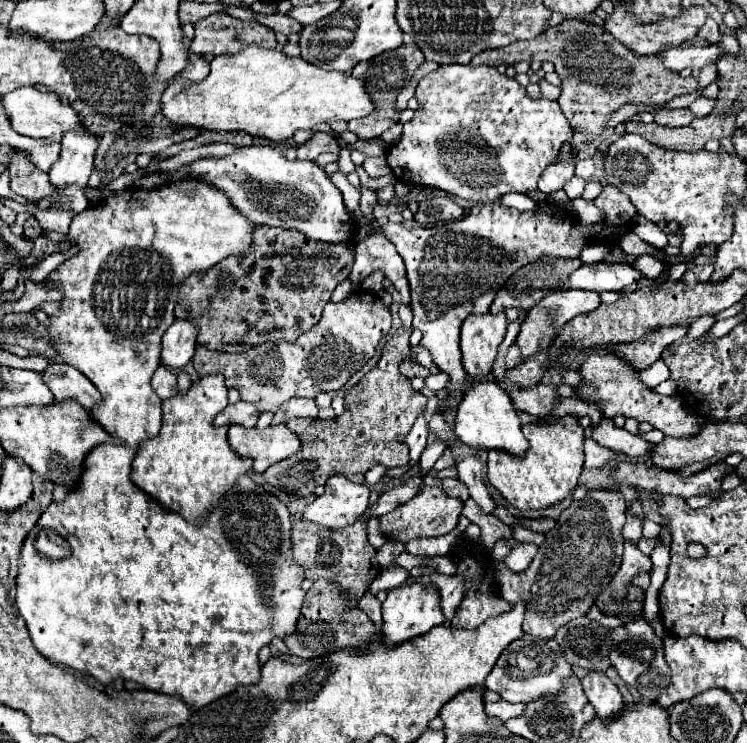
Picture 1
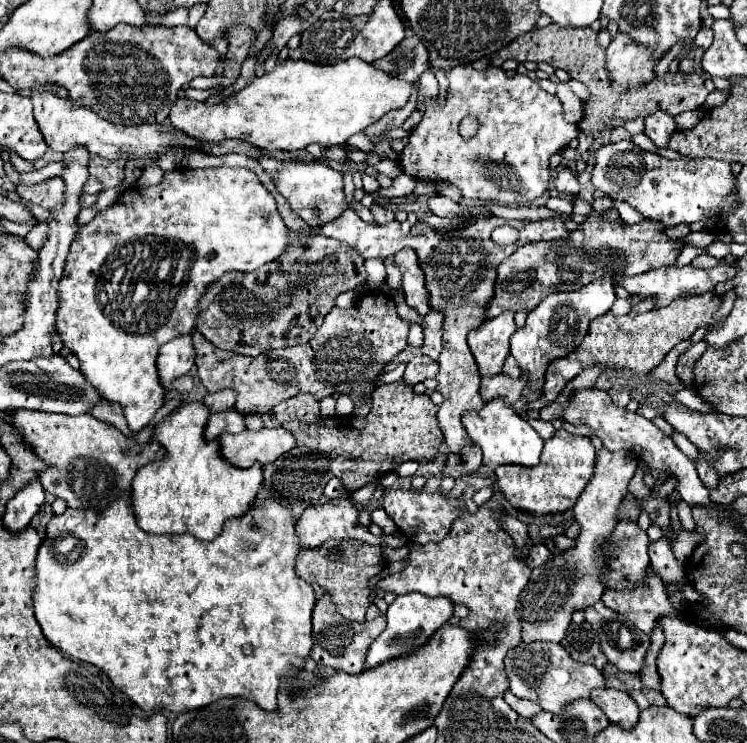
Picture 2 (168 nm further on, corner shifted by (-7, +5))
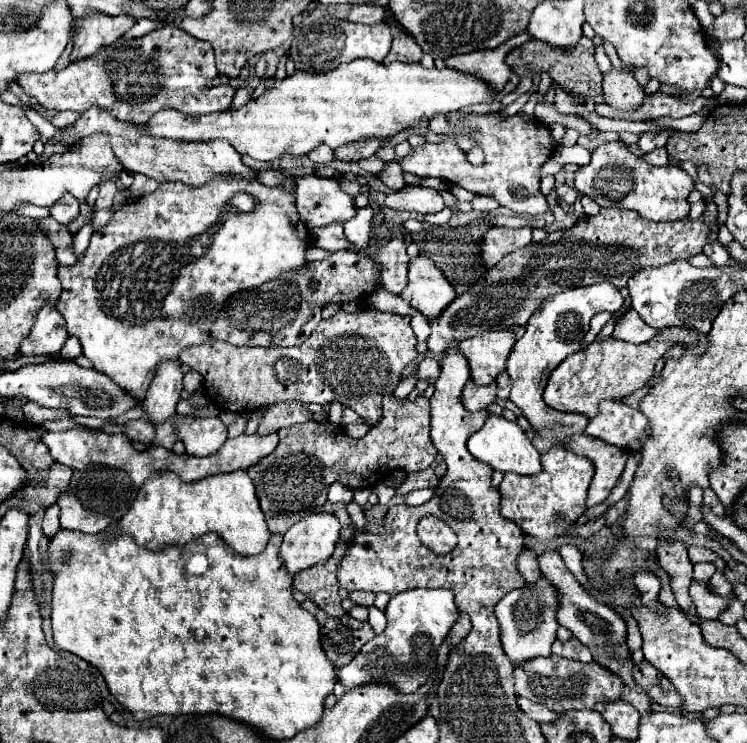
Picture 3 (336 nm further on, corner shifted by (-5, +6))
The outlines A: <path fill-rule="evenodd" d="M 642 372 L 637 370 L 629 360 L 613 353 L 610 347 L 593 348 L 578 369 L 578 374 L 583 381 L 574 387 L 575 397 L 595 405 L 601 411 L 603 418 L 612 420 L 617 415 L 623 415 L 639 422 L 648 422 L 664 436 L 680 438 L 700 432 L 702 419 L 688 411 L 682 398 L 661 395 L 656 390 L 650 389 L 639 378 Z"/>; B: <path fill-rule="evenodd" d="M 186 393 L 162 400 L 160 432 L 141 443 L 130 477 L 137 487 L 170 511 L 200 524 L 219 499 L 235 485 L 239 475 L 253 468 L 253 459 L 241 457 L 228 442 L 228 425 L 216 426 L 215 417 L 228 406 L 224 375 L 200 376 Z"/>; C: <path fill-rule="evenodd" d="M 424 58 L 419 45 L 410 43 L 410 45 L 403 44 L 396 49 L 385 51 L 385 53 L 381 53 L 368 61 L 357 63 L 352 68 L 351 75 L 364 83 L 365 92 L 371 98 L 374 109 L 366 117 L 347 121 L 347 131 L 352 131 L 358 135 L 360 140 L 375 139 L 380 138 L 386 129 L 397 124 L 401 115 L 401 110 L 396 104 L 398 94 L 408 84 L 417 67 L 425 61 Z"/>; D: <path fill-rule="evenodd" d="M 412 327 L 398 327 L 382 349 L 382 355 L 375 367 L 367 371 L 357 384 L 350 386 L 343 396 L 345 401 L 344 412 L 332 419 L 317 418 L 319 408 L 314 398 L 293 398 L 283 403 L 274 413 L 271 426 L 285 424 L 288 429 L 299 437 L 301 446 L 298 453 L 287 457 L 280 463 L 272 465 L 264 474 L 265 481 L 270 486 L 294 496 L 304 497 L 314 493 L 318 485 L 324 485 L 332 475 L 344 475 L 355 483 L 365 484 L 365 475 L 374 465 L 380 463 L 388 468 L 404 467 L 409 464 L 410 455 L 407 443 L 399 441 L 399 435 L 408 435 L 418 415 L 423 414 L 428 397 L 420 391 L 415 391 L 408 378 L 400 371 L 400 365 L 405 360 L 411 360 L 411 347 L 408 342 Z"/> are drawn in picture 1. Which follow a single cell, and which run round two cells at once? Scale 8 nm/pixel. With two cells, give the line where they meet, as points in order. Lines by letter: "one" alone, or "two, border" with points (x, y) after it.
A: one
B: one
C: one
D: two, border (316, 418), (295, 417), (290, 418), (285, 424)

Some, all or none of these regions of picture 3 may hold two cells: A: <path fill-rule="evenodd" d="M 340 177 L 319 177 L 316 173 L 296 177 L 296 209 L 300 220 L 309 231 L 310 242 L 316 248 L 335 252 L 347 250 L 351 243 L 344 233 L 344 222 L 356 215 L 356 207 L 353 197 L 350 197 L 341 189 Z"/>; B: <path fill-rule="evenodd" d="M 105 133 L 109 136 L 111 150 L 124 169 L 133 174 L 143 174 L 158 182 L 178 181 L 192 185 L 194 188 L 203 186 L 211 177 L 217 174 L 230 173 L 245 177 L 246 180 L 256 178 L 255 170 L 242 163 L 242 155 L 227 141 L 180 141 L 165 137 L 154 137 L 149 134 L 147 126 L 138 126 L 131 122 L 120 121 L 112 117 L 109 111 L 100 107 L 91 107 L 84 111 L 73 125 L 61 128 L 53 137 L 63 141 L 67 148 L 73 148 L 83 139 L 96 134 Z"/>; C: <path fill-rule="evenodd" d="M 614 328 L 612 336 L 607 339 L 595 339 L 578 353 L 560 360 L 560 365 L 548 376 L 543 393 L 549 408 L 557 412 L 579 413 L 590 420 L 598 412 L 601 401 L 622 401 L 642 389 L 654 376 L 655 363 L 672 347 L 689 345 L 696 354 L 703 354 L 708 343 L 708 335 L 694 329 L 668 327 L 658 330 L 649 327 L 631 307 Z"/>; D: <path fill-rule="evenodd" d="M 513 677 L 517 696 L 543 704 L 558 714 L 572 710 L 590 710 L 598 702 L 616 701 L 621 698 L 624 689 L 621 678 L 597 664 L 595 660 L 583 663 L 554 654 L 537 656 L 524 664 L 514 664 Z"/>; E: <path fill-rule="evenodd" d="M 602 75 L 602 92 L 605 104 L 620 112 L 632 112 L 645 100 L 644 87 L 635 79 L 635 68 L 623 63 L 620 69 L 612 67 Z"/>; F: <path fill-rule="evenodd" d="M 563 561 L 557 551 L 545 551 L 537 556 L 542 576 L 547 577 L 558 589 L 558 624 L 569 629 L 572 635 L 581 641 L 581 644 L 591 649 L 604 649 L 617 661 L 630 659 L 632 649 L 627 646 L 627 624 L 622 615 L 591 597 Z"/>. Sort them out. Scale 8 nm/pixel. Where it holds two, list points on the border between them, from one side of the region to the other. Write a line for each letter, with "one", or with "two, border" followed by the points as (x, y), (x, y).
A: two, border (343, 222), (334, 221), (319, 227), (313, 227), (309, 231)
B: one
C: two, border (658, 330), (650, 338), (640, 343), (629, 342), (612, 336)
D: one
E: one
F: one

